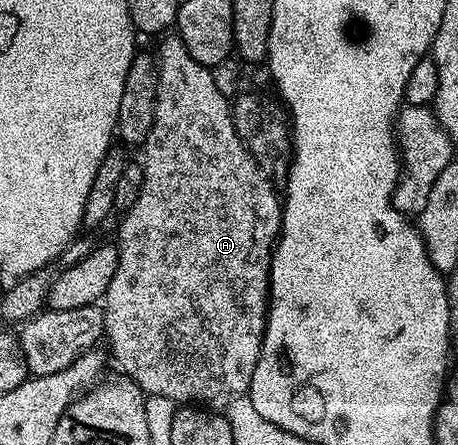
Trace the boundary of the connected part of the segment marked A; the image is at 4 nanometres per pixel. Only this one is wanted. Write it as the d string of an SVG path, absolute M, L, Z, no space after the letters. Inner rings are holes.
M166 35L161 38L162 41L158 45L158 53L156 52L156 64L158 67L158 98L156 99L156 111L154 112L154 122L148 131L145 141L140 146L142 158L140 164L144 171L144 187L140 187L140 199L136 199L136 203L132 203L130 209L125 210L121 214L122 222L118 225L118 238L116 244L118 246L118 262L116 263L116 275L112 277L112 283L108 283L108 291L104 298L104 312L106 315L106 328L104 330L105 340L110 340L110 347L114 351L114 357L118 360L118 365L123 374L131 377L138 386L142 388L142 392L151 397L163 397L175 403L197 403L202 407L225 407L233 403L238 397L244 397L250 391L250 370L252 363L257 361L260 351L262 350L262 336L266 333L266 314L268 312L268 294L270 291L270 254L274 251L274 243L278 239L278 232L282 226L282 202L279 194L274 194L274 185L268 178L262 174L262 169L258 166L259 158L246 148L245 143L240 139L240 135L234 126L234 110L231 102L221 91L216 88L216 83L212 79L210 69L207 66L196 63L196 59L192 59L192 55L188 55L188 47L184 47L184 43L176 35Z

